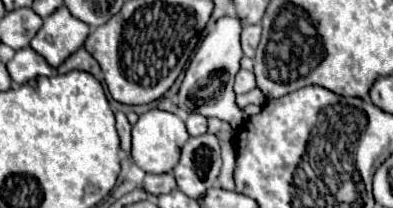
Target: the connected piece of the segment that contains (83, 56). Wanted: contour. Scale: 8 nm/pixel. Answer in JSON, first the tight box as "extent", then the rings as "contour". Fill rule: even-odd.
{"extent":[58,48,102,80],"contour":[[[80,48],[78,52],[74,52],[74,54],[66,60],[66,62],[58,68],[58,74],[66,74],[66,72],[70,72],[70,70],[84,70],[84,72],[96,76],[98,80],[102,80],[102,70],[100,70],[98,62],[96,62],[84,48]]]}

